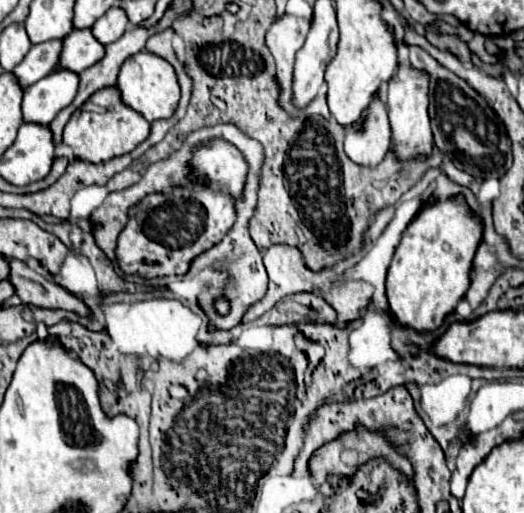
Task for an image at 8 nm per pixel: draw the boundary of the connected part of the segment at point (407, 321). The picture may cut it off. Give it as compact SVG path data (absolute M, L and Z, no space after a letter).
M464 195L432 201L408 223L394 251L386 277L386 297L398 323L434 331L470 287L472 259L482 241L482 219L470 209Z

